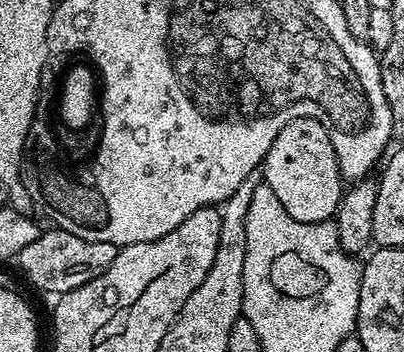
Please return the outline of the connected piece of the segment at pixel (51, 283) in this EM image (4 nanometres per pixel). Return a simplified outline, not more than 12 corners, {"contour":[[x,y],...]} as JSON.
{"contour":[[43,229],[16,265],[61,296],[96,280],[119,247]]}

